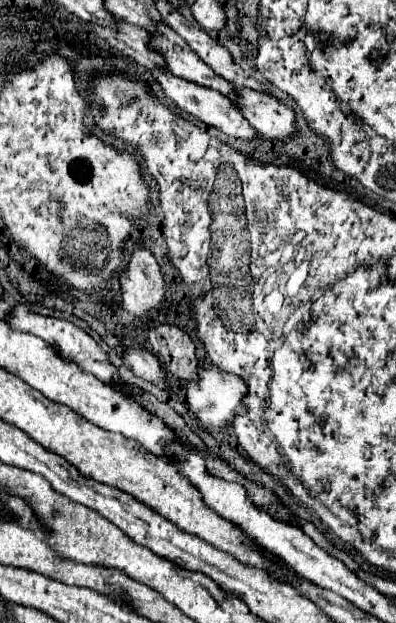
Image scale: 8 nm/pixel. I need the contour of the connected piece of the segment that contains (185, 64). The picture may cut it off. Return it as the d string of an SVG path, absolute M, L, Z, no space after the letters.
M159 24L159 32L153 34L151 48L159 50L165 56L169 72L173 76L201 84L205 88L213 88L227 96L231 102L237 102L239 96L233 86L227 80L221 80L221 76L217 76L201 58L197 58L195 52L185 44L185 40L181 40L181 36L177 36L177 32L167 28L165 24Z

